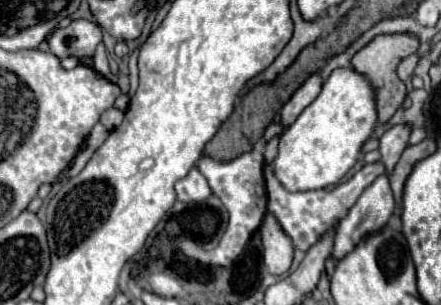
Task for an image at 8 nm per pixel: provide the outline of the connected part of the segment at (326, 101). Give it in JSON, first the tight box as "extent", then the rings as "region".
{"extent":[273,69,377,191],"region":[[[335,69],[323,83],[319,97],[289,125],[279,139],[273,173],[287,191],[311,191],[337,185],[359,159],[361,145],[375,129],[377,113],[373,89],[353,69]]]}

